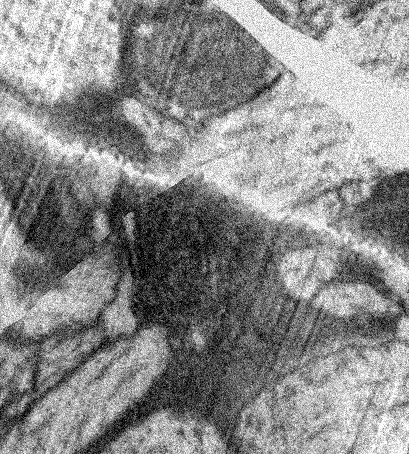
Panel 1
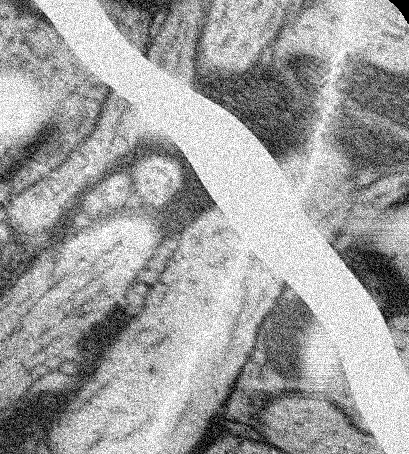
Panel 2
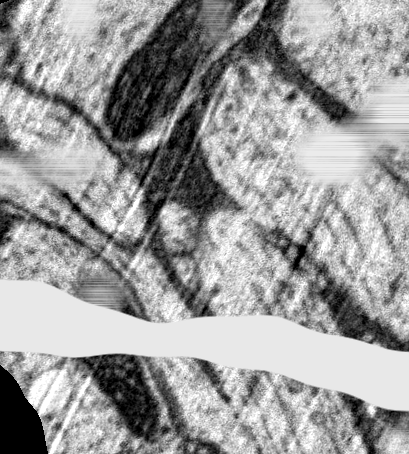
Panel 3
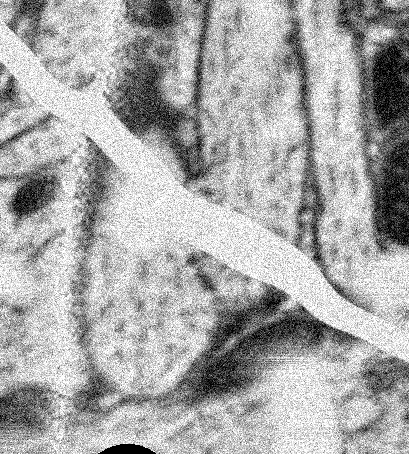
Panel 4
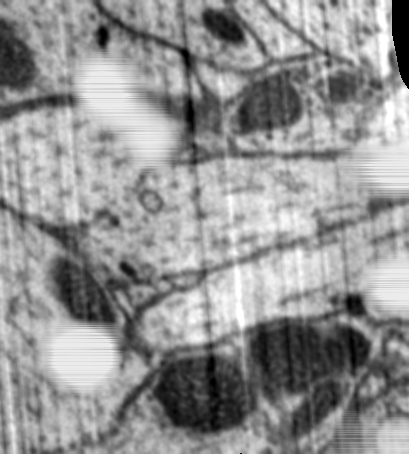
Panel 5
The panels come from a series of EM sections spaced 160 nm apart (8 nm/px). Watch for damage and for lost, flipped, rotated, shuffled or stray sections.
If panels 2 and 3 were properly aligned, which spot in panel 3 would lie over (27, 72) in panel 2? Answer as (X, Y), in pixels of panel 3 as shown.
(50, 383)

